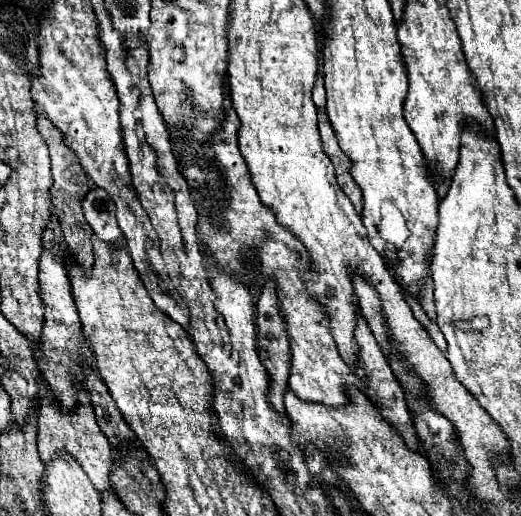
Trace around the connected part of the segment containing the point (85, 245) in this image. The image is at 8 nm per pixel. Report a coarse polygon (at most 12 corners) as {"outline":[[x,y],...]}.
{"outline":[[38,131],[52,157],[52,219],[70,257],[90,273],[92,227],[82,213],[88,177],[62,133]]}

